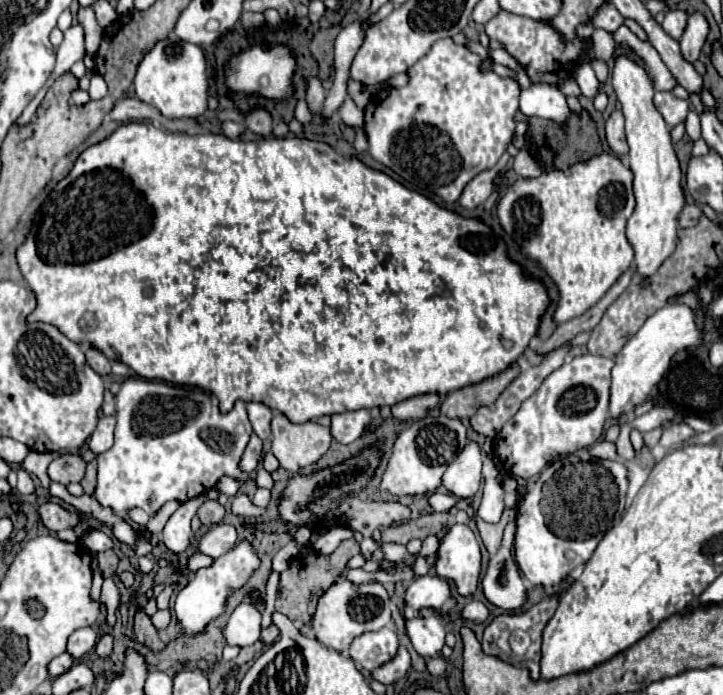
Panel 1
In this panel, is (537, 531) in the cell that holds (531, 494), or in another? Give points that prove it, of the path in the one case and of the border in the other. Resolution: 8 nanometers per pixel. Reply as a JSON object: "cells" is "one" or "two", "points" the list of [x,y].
{"cells":"one","points":[[530,513]]}

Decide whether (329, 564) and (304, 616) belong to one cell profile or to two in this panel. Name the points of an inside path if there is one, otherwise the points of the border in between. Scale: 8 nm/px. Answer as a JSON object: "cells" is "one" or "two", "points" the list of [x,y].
{"cells":"one","points":[[304,595]]}

